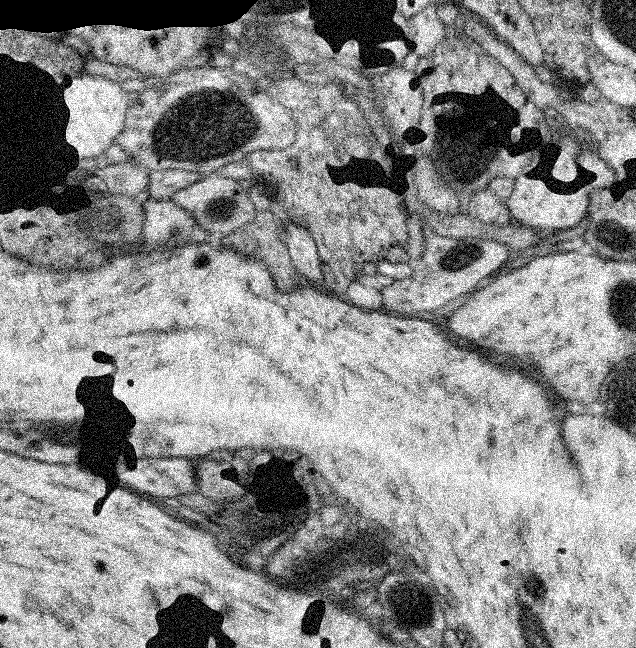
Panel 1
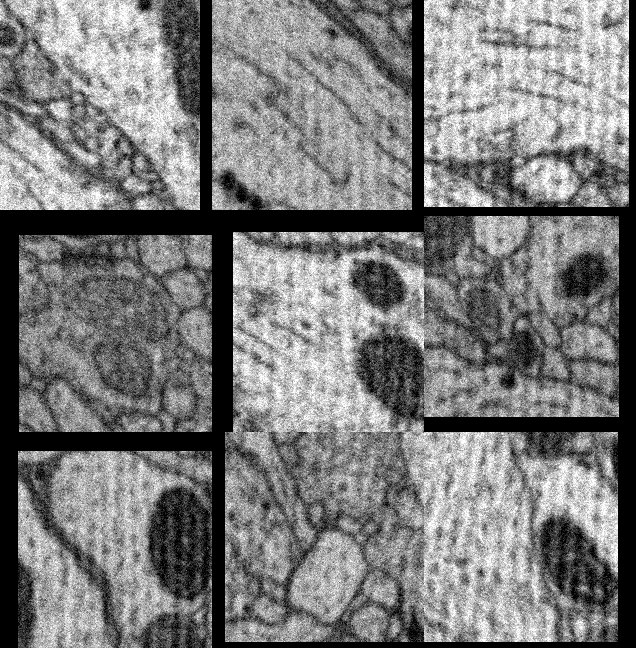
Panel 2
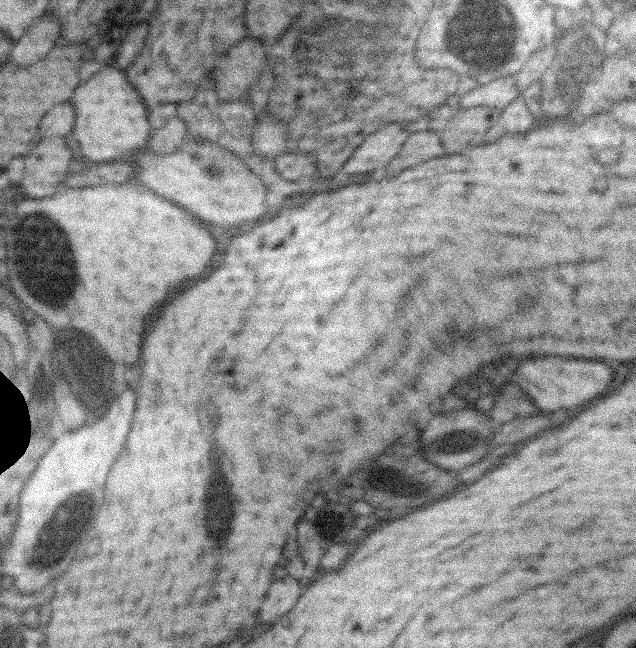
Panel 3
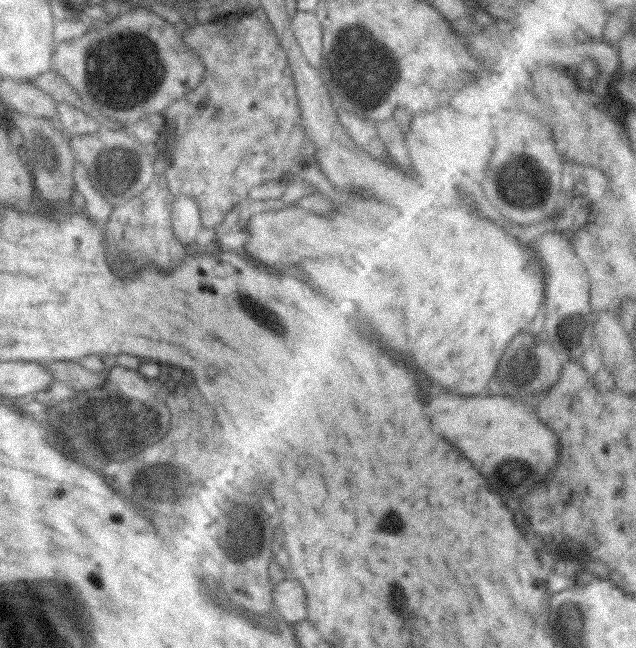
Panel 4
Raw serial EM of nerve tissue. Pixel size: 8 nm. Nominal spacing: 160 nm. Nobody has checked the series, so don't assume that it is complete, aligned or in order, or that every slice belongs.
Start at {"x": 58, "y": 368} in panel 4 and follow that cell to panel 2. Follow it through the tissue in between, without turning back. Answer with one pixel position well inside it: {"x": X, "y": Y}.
{"x": 591, "y": 197}

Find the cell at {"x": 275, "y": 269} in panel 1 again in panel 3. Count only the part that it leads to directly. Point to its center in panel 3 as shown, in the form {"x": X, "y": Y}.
{"x": 420, "y": 148}

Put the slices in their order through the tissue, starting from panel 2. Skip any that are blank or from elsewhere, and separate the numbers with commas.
2, 3, 1, 4

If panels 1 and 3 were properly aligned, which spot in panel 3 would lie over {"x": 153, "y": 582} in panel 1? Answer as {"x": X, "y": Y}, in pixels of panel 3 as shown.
{"x": 617, "y": 484}

